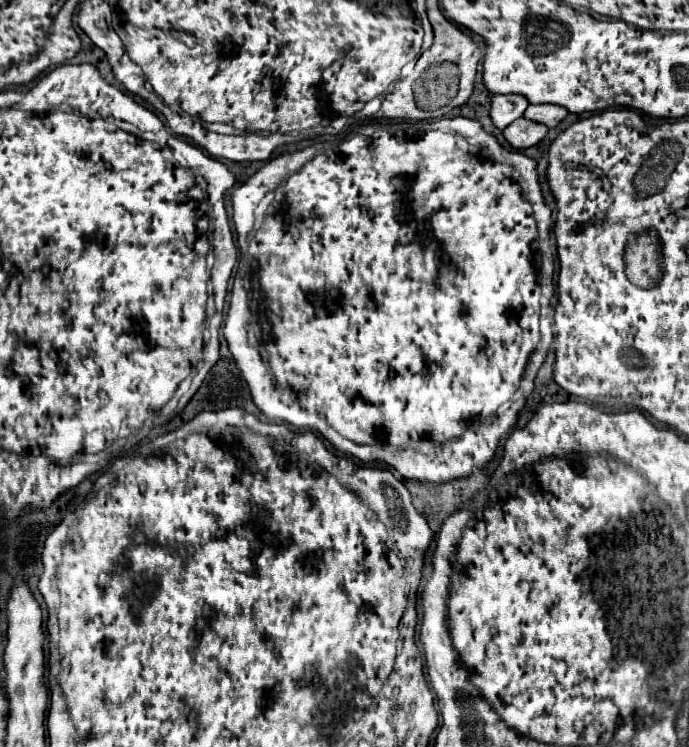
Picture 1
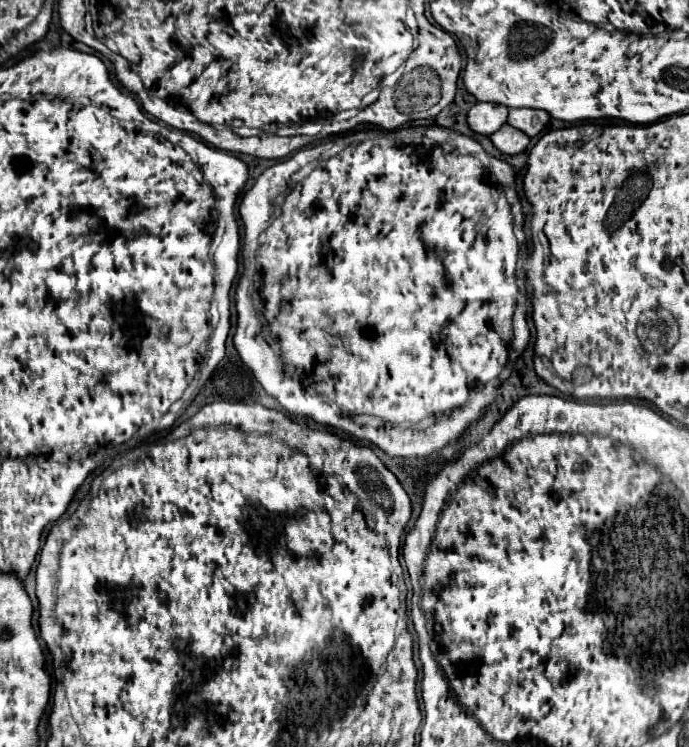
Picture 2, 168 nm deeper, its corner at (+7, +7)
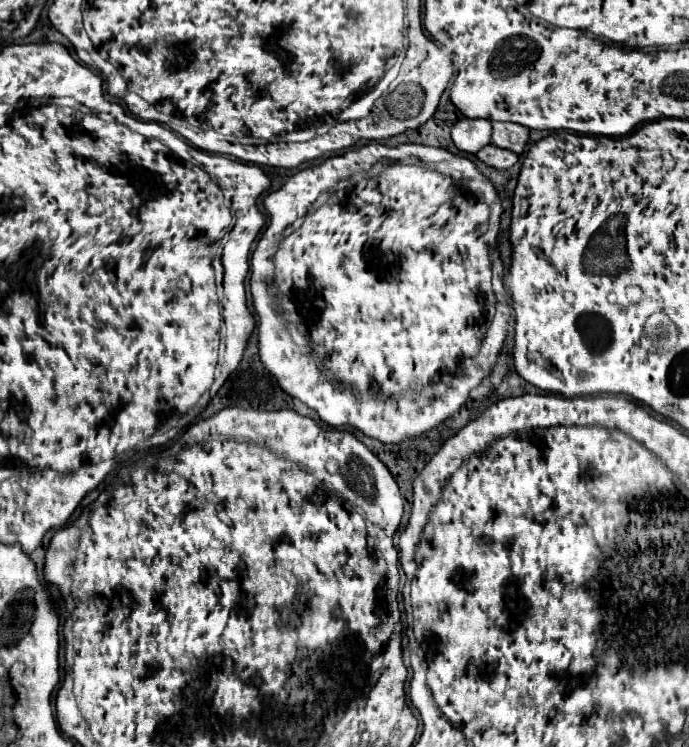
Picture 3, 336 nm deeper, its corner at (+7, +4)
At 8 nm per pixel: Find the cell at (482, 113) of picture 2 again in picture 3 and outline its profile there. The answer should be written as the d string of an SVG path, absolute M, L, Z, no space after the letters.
M465 118L453 126L451 138L461 152L477 154L485 144L491 142L491 122Z

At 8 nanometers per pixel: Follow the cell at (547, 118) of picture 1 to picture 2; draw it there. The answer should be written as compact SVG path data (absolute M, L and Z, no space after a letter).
M511 109L507 123L521 129L529 137L535 137L549 123L549 119L549 113L545 113L543 109Z

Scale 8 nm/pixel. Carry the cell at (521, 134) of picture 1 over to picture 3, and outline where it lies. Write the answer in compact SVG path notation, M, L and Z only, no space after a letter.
M487 144L483 150L479 150L477 158L483 164L487 164L491 168L497 168L497 170L507 170L517 162L517 154L513 154L509 150L501 150L501 148L493 146L493 144Z

